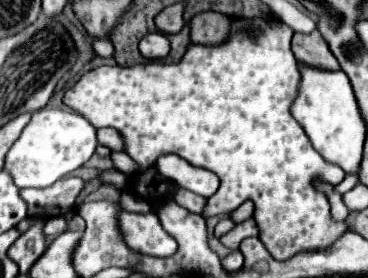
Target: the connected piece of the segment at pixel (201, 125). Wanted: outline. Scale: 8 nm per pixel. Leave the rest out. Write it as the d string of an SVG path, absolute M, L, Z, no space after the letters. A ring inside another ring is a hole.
M234 19L232 23L236 23L236 31L252 27L252 35L236 35L236 39L232 39L232 43L224 43L224 47L190 45L182 61L176 64L148 61L136 67L96 67L66 91L64 103L84 115L96 129L114 127L124 135L128 143L126 153L140 165L134 175L136 195L148 201L158 201L172 189L172 181L164 179L156 171L154 163L164 153L176 153L190 165L214 171L220 177L220 189L208 199L202 213L204 217L230 213L246 199L254 201L254 219L260 229L260 241L276 261L286 261L300 251L332 245L332 241L348 229L346 223L332 221L326 195L314 187L314 179L328 185L338 185L346 173L338 165L332 165L320 157L302 125L290 113L300 89L300 71L294 53L290 51L294 31L280 21L260 23L256 19Z

